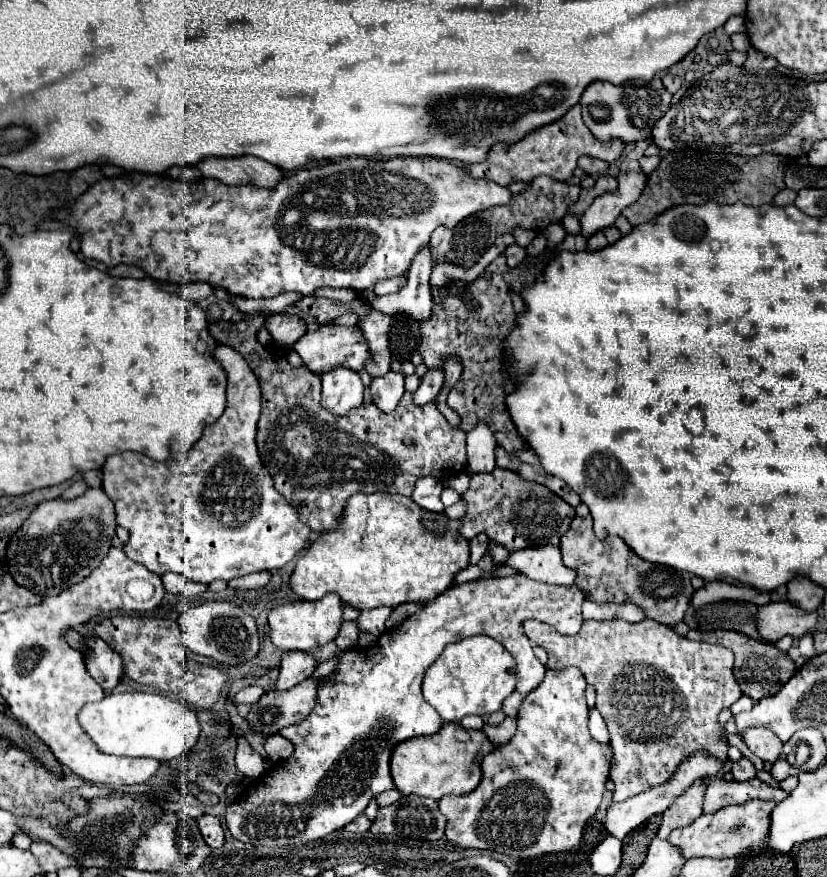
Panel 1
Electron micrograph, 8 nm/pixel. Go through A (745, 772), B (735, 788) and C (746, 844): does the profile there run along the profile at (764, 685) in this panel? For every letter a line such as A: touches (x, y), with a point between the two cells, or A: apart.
A: apart
B: apart
C: apart

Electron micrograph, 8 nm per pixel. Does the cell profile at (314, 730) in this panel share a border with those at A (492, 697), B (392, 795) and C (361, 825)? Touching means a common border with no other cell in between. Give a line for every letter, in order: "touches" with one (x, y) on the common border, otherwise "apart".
A: touches (457, 642)
B: touches (385, 790)
C: touches (353, 820)

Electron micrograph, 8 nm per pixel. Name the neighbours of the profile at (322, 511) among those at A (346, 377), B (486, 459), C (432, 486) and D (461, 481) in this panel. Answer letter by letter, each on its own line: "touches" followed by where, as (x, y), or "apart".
A: touches (337, 414)
B: touches (465, 449)
C: touches (425, 476)
D: touches (452, 475)

